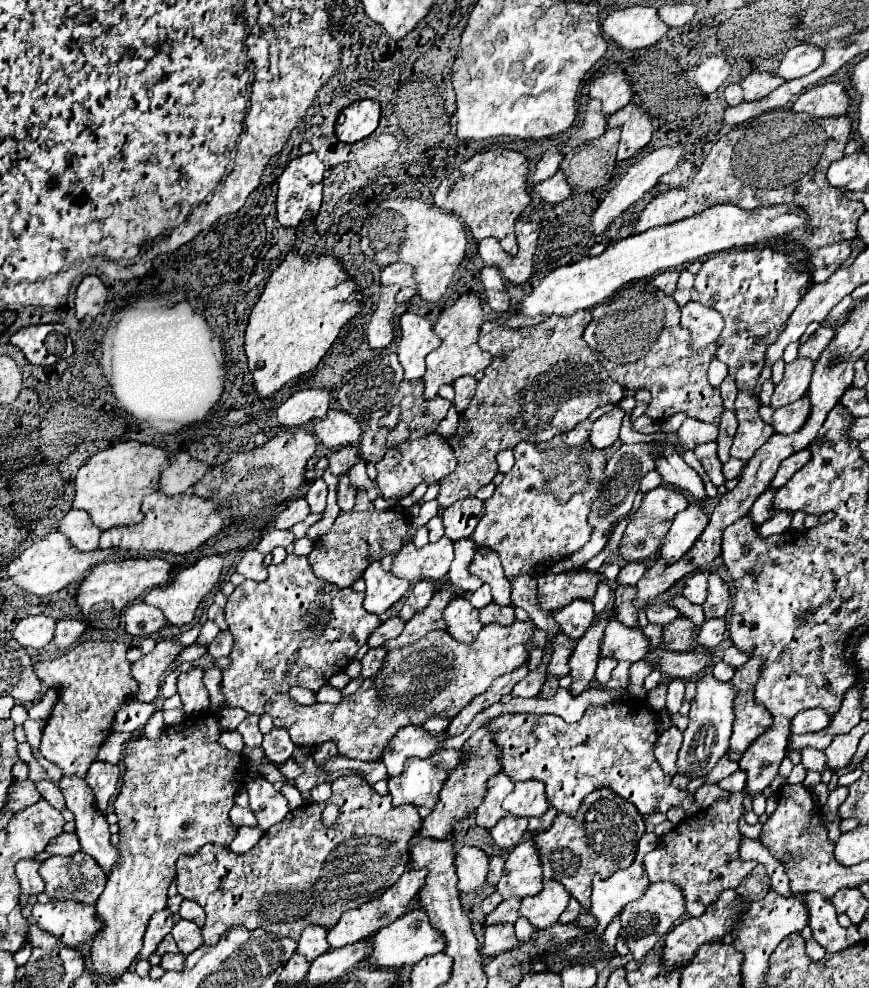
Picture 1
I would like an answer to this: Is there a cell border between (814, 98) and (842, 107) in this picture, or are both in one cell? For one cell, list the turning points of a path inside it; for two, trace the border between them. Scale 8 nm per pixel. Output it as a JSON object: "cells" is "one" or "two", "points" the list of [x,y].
{"cells":"one","points":[[828,104]]}

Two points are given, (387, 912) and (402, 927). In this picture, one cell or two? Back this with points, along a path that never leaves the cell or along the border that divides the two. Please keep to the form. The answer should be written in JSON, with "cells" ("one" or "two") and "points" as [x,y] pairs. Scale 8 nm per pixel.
{"cells":"two","points":[[367,940],[378,929],[388,927],[388,925],[391,925],[398,917],[401,917],[409,910]]}

